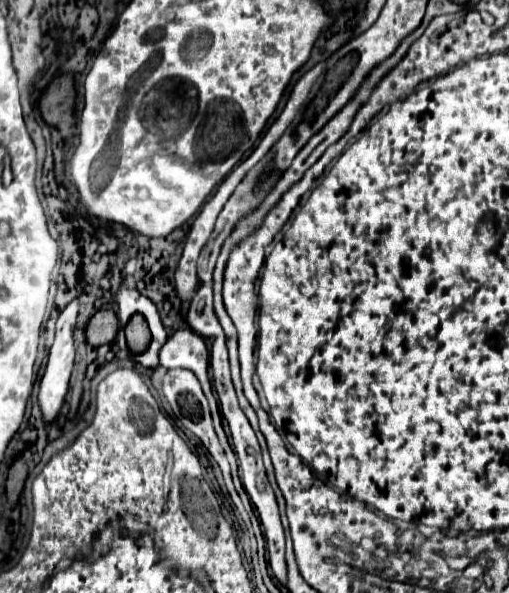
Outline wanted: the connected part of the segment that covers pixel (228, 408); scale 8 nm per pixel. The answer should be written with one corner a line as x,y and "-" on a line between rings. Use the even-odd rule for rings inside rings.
228,384
218,392
218,400
220,400
220,412
228,422
230,428
230,436
232,436
232,448
236,452
236,456
252,456
252,452
256,452
258,440
256,434
246,418
246,414
242,412
242,408
238,406
238,398
234,394
234,388

